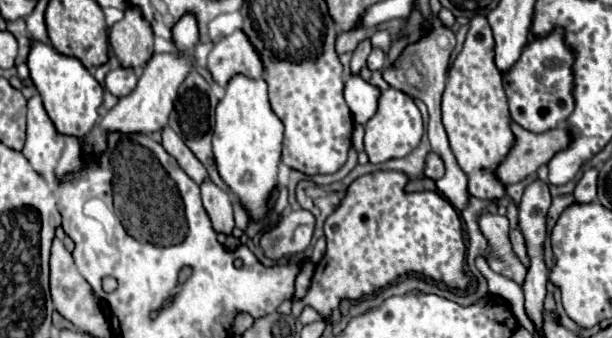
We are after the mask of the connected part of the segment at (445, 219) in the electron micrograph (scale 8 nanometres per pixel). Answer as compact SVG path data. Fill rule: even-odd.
M376 171L370 175L358 177L350 187L342 201L342 205L328 217L324 225L328 249L322 261L316 265L312 283L308 293L302 299L292 299L292 315L300 317L306 305L314 307L324 317L332 315L334 321L340 319L340 299L360 299L376 293L378 289L394 283L400 275L410 271L422 273L434 281L442 281L454 289L466 289L470 277L464 273L464 239L462 239L462 223L456 209L440 195L440 193L404 193L406 175L398 171Z

